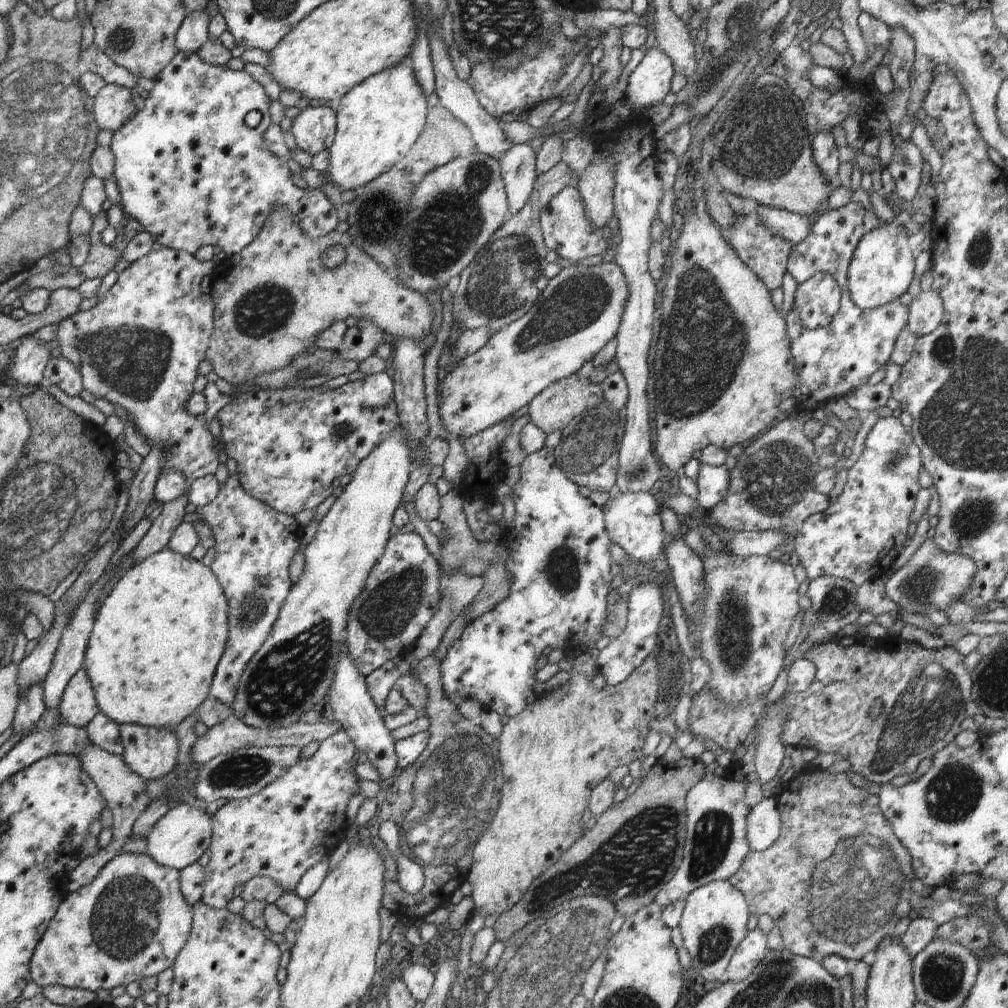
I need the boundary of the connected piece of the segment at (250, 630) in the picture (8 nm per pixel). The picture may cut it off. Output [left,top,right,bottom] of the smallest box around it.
[197,472,304,705]

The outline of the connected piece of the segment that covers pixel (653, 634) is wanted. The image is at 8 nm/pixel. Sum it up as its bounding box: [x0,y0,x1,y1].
[595,579,668,685]

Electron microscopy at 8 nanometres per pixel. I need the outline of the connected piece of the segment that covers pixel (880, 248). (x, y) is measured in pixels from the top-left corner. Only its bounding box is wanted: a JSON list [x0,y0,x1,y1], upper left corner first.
[847,223,915,310]

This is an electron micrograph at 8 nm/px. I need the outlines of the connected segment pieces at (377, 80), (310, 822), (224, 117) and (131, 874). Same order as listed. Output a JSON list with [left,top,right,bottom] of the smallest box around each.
[[328,59,429,191],[201,729,359,909],[109,52,339,256],[30,853,193,993]]

